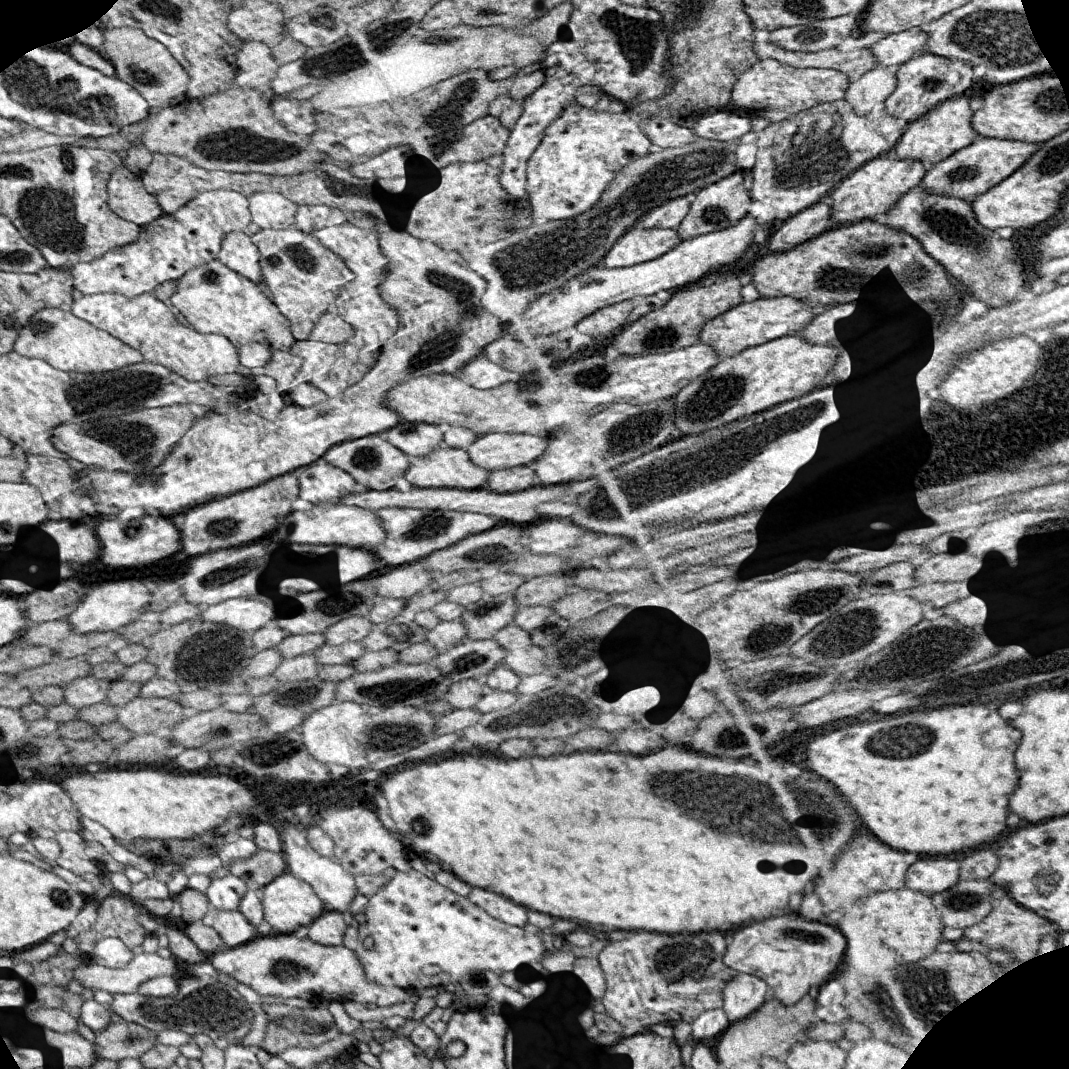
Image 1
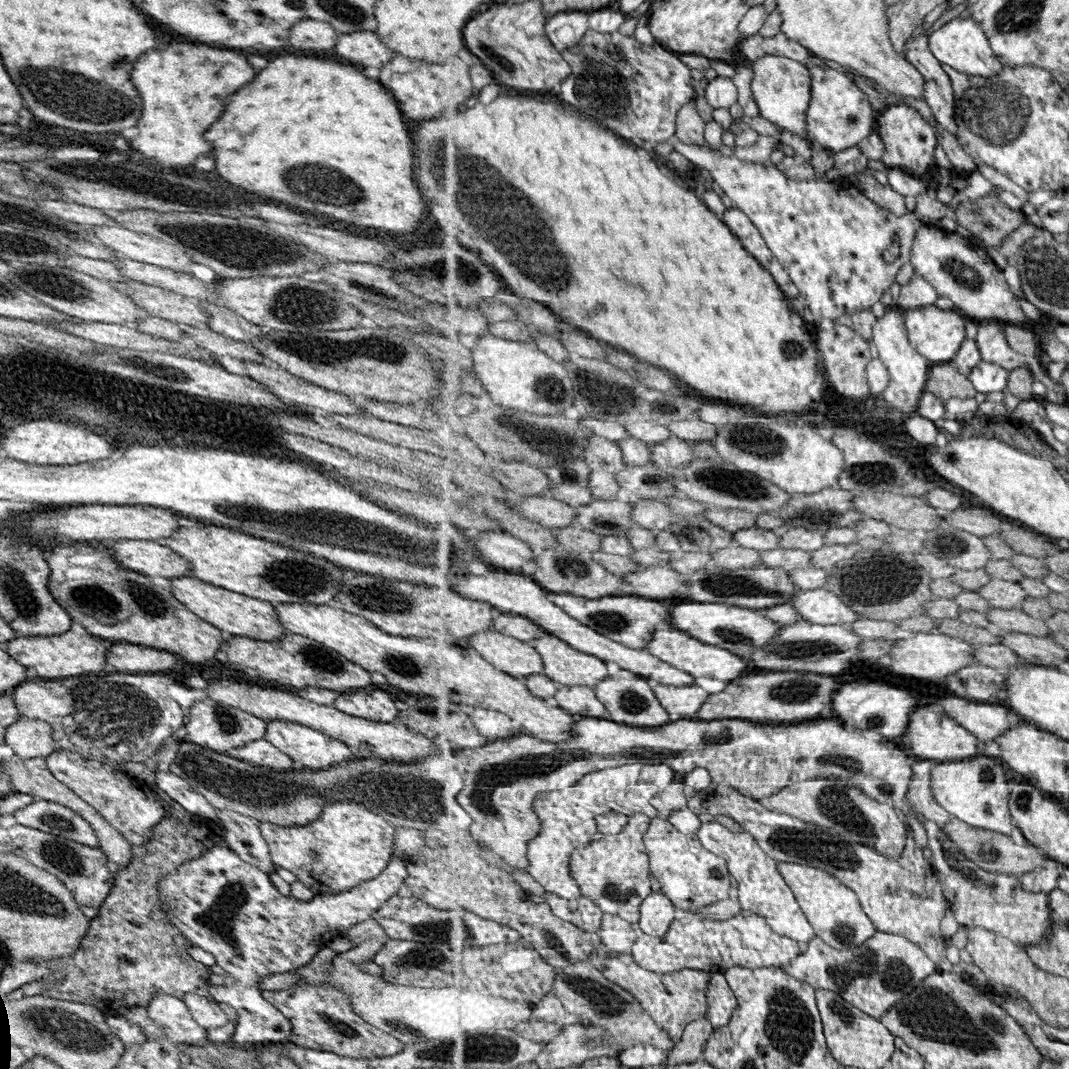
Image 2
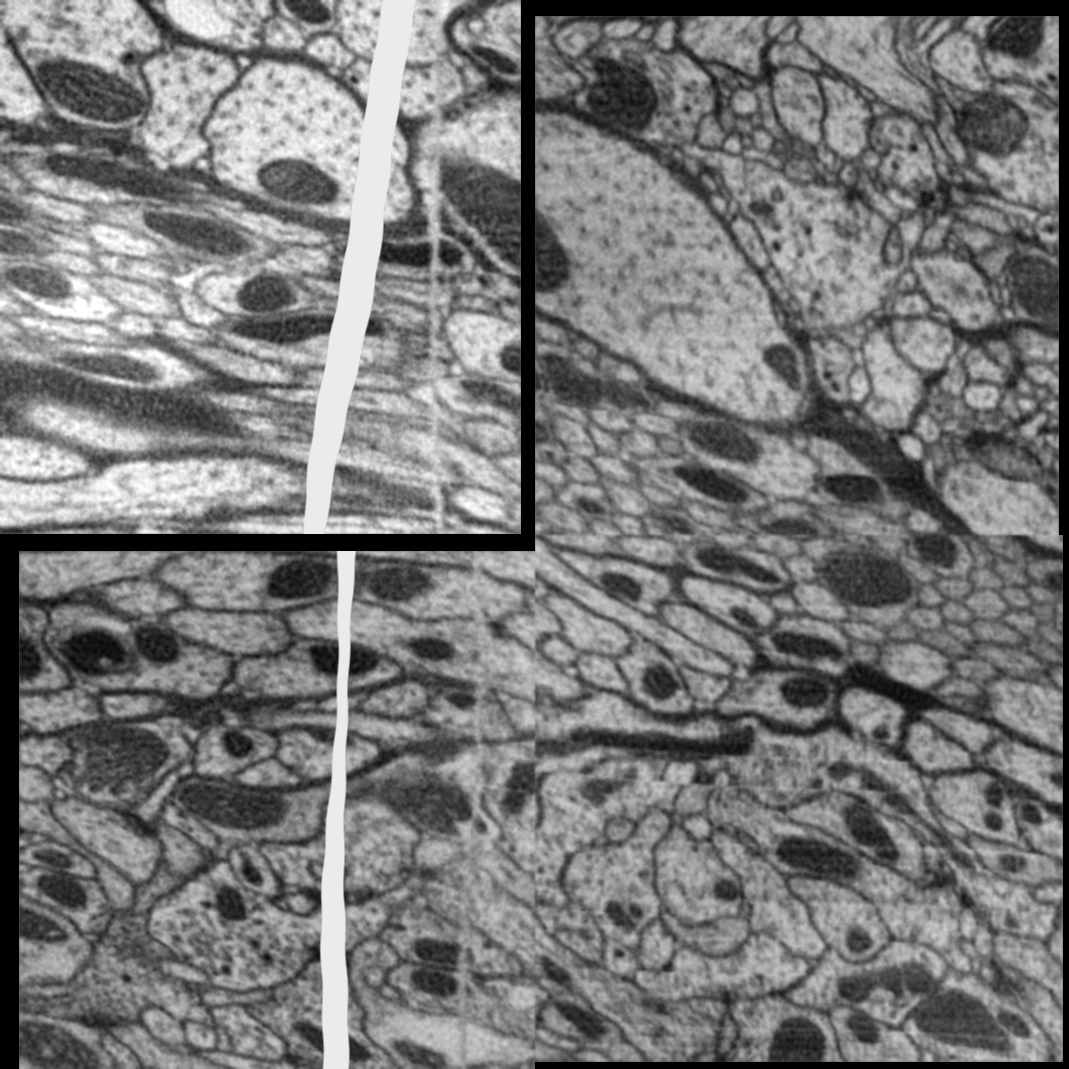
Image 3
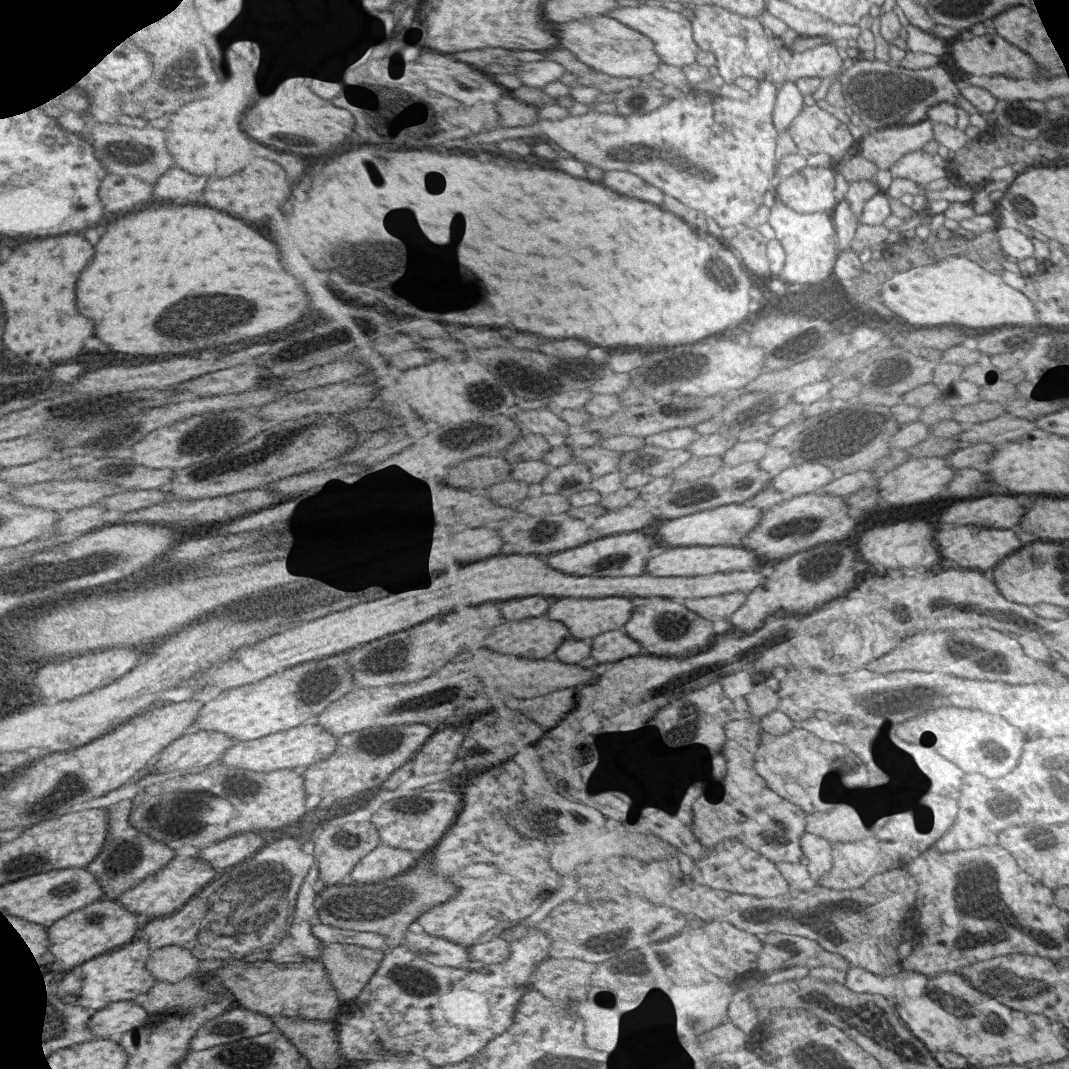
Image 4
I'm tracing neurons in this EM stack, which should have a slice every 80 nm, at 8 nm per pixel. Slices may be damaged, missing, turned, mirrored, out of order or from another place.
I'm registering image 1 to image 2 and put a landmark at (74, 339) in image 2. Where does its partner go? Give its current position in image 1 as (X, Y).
(1028, 485)

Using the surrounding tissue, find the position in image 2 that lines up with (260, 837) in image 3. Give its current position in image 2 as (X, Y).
(262, 820)

